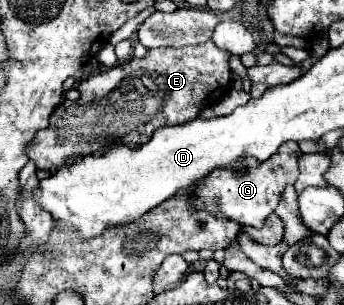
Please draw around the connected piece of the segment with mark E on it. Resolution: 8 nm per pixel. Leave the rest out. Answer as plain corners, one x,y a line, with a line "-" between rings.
208,40
204,44
188,46
188,48
154,48
148,52
144,60
130,60
112,66
108,70
108,76
106,70
92,74
78,84
80,98
74,104
72,100
64,100
52,112
50,126
46,130
40,130
24,152
36,164
38,170
56,172
66,162
68,156
106,152
104,148
114,148
114,146
130,146
130,148
142,146
152,138
154,130
194,120
206,106
210,106
210,102
218,102
230,90
228,58
230,58
228,52
224,52
212,40

